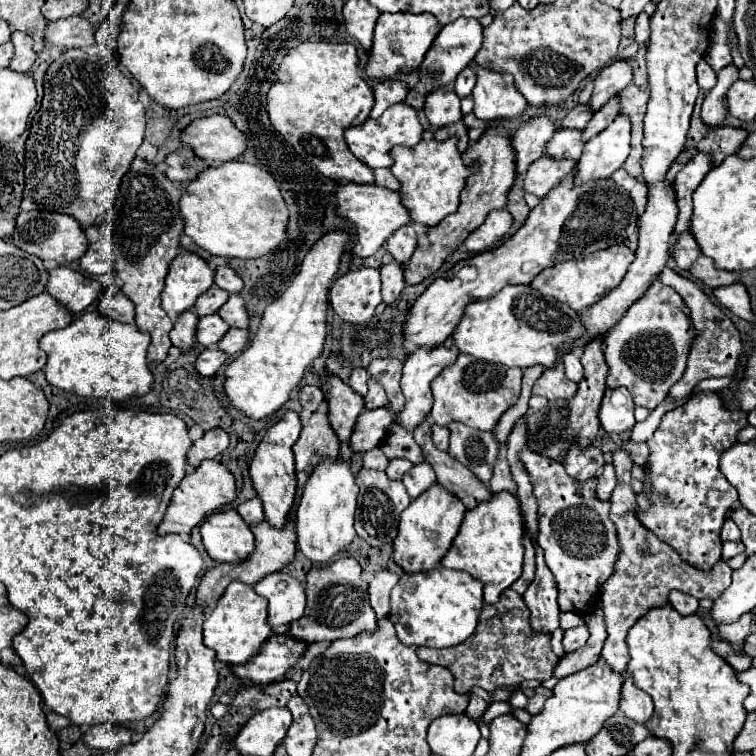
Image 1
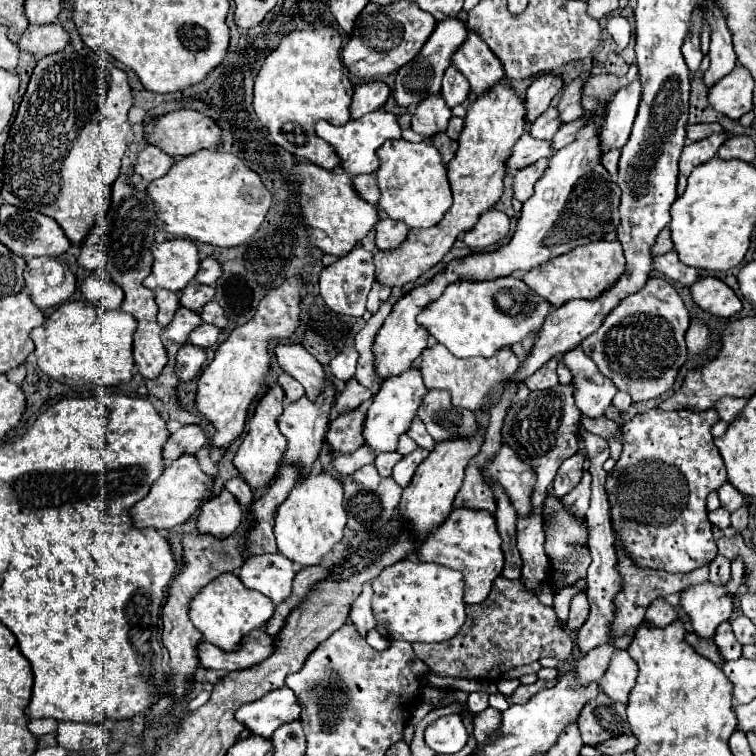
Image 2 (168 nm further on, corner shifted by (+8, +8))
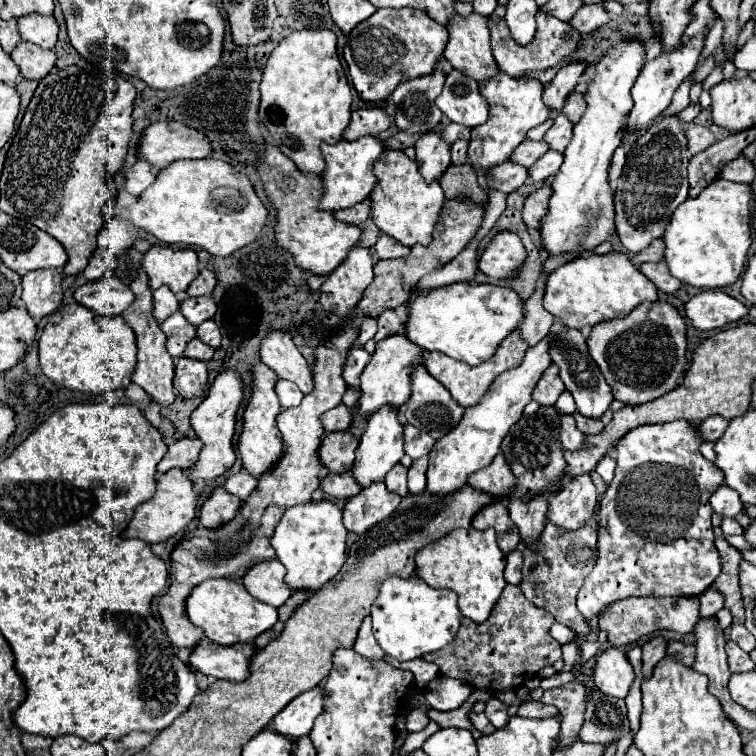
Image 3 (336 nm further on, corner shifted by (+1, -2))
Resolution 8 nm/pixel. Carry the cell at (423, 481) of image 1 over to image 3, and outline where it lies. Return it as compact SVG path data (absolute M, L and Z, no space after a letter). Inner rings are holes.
M427 456L415 460L409 468L409 490L413 494L419 494L419 492L425 490L425 486L427 486L425 472L427 472Z

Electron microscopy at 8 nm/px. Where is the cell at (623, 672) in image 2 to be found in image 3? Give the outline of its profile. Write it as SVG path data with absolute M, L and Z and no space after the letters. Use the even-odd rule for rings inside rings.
M605 648L597 656L593 666L593 682L603 694L625 698L633 678L635 678L635 672L627 660L625 650Z

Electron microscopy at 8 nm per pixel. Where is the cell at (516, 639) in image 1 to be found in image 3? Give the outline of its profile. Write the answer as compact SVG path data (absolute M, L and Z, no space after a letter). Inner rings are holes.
M507 584L501 598L493 606L491 616L483 624L475 624L469 618L461 620L461 628L449 648L423 656L435 662L443 676L465 680L471 688L485 688L501 692L505 688L517 688L527 678L537 676L543 666L551 666L561 658L561 644L549 634L555 618L531 604L519 590L519 586Z

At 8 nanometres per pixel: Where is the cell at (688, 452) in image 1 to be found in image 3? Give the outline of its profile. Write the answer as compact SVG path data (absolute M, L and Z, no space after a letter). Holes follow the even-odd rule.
M685 420L657 426L637 426L615 446L615 478L599 502L597 562L577 596L577 608L593 620L611 602L629 596L699 596L721 572L721 558L713 546L709 496L723 484L723 472L699 452L697 428Z

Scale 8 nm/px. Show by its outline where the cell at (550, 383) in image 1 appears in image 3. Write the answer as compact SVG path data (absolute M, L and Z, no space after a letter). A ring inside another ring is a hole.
M551 364L545 370L545 374L541 376L541 380L537 382L537 386L533 390L533 400L537 400L543 406L553 406L563 390L565 390L565 386L559 378L559 368L555 364Z

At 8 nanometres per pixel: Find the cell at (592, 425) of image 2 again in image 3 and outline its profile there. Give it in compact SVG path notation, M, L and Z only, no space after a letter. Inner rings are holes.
M579 412L573 414L575 420L577 420L577 428L583 432L583 434L597 434L603 430L603 424L599 420L593 420L593 418L585 418L581 416Z

